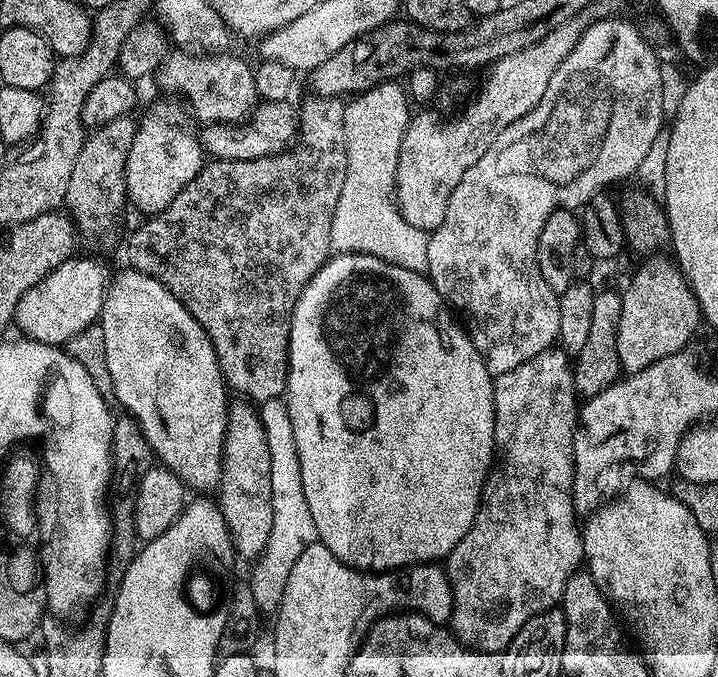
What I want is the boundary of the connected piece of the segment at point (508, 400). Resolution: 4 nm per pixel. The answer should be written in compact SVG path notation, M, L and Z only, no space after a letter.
M553 346L542 350L542 354L534 354L530 362L522 362L522 366L514 366L506 374L495 377L492 389L494 390L494 410L496 421L494 422L494 434L498 445L498 463L493 467L487 482L484 483L484 495L480 497L480 509L470 526L470 530L454 546L454 550L446 558L446 571L448 581L452 587L452 618L450 628L453 633L469 648L479 648L482 652L501 653L507 648L509 642L526 626L530 618L534 618L540 612L546 612L555 608L563 601L564 587L573 571L581 567L584 560L584 542L582 539L582 528L576 519L578 513L572 504L572 443L574 442L574 430L576 429L576 417L578 415L578 393L576 385L572 382L573 363L570 361L569 353L559 346Z

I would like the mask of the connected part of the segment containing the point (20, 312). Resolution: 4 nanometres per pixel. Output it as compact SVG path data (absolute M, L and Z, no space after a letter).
M84 256L62 262L58 270L46 274L42 282L30 286L16 307L15 327L20 327L19 335L39 344L67 345L70 338L82 334L92 324L97 323L104 299L108 293L110 272L100 260Z

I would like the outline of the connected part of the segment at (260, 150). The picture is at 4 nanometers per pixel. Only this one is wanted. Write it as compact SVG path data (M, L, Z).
M288 100L257 103L246 122L234 124L204 124L198 132L198 139L204 145L205 153L218 160L253 160L278 156L292 147L298 136L298 112L291 108Z

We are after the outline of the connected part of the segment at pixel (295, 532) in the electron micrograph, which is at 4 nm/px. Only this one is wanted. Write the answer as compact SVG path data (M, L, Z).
M283 399L267 400L259 405L262 430L266 432L266 446L270 449L270 498L274 498L274 526L270 526L270 542L266 542L264 555L251 565L252 593L261 613L275 614L280 610L282 594L294 562L306 550L306 546L317 543L314 517L306 503L306 490L302 490L302 466L298 463L298 445L294 443L294 426L290 423L290 410Z

